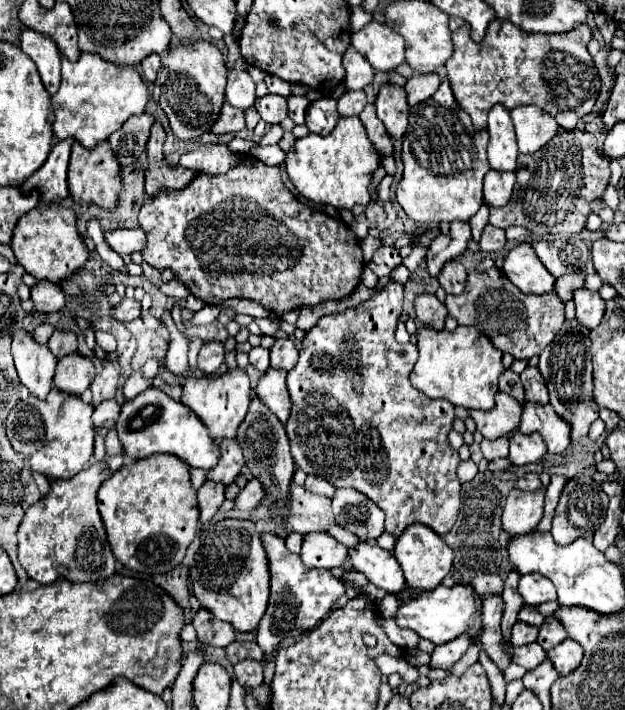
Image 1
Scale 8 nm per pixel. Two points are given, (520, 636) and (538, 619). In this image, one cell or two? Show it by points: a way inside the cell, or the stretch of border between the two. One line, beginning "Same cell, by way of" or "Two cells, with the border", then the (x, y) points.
Two cells, with the border (517, 621), (527, 624), (529, 627), (539, 627)

